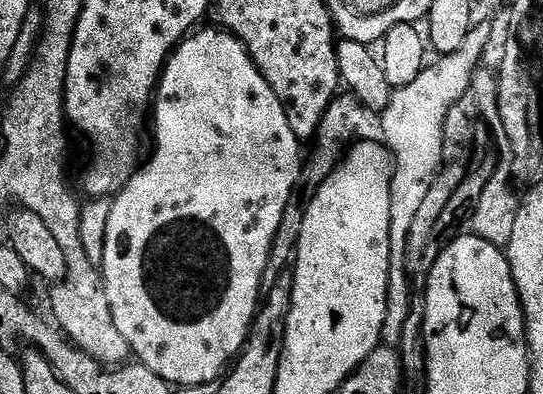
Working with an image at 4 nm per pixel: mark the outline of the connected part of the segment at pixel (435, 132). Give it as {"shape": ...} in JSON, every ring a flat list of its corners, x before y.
{"shape":[[476,23,472,26,464,44,456,53,442,56,439,63,432,62,424,66,423,72,417,77,417,81,409,81,409,85,398,88,392,94,391,101,386,111,382,112,383,135,386,146,393,156,393,170,391,172,391,268,389,269,389,285,387,286,387,312,385,313,385,325,383,326,382,342,386,346,398,348,402,337,402,329,405,328,406,318,409,317,410,305,413,298,413,291,407,285,409,272,405,261,405,245,410,225,413,217,416,216,417,209,420,208,421,201,425,198,425,193,429,190,429,185,433,177,439,171,441,162,441,148,443,146,443,126,447,124,447,116,450,115,455,106,464,102,463,98,468,98,471,89,471,77,480,70,483,62,485,46,490,43,493,23]]}

